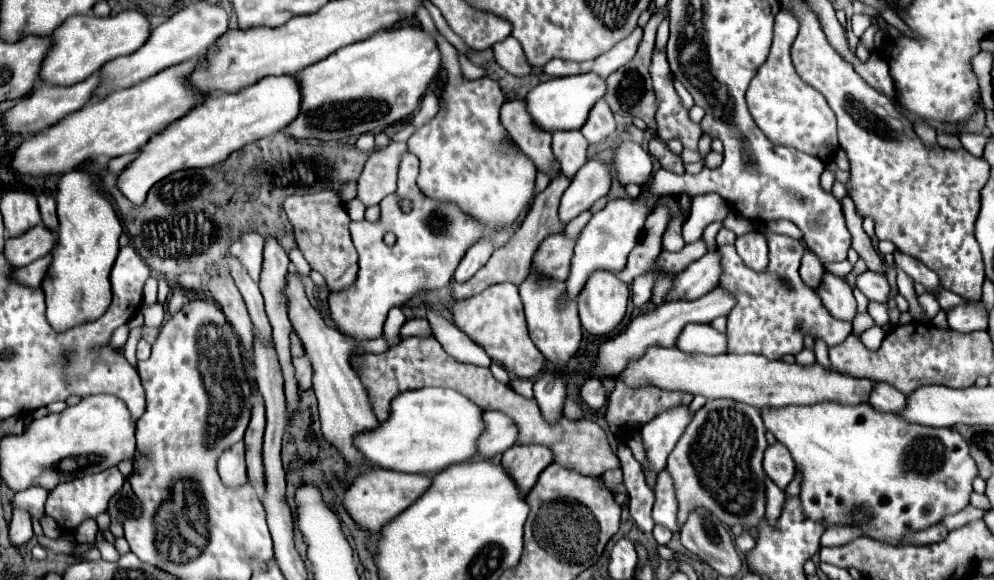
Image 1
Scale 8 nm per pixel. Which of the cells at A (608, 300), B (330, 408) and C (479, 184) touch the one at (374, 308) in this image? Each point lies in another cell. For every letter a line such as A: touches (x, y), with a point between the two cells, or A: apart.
A: apart
B: touches (354, 338)
C: touches (443, 200)

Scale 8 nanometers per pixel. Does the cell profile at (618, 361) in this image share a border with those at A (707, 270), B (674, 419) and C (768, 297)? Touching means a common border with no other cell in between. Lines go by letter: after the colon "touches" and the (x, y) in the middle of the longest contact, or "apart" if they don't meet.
A: touches (691, 299)
B: apart
C: touches (731, 294)

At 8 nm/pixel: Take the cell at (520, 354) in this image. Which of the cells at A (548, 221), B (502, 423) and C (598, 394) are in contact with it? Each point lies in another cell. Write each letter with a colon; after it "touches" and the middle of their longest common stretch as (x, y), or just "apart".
A: touches (487, 287)
B: apart
C: apart

